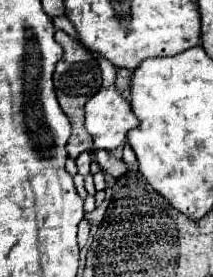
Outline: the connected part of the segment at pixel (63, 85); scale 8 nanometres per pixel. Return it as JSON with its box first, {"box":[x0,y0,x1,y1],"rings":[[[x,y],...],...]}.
{"box":[54,30,102,158],"rings":[[[56,30],[56,42],[64,48],[64,56],[62,60],[58,62],[56,66],[56,72],[54,72],[54,86],[56,86],[56,94],[58,94],[58,102],[60,102],[60,108],[64,110],[64,114],[70,118],[72,122],[72,136],[68,140],[68,156],[70,158],[78,158],[82,152],[94,152],[94,144],[92,144],[92,138],[90,134],[86,132],[84,128],[84,104],[100,90],[100,84],[102,84],[102,76],[100,76],[100,68],[98,68],[98,62],[96,58],[82,46],[78,44],[74,38],[70,38],[66,32],[62,30]]]}

